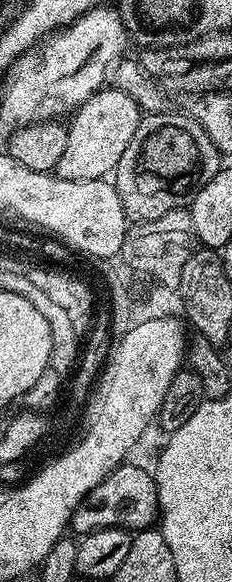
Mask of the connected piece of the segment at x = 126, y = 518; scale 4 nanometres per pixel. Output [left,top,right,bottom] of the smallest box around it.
[72,461,160,536]

